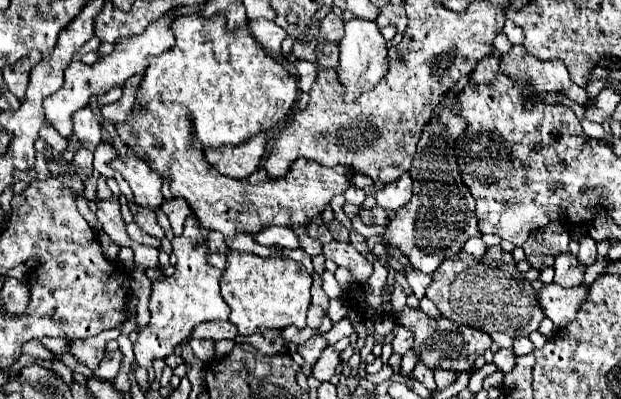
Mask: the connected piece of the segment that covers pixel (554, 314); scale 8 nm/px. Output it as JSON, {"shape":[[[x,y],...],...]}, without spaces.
{"shape":[[[552,282],[546,288],[538,290],[538,298],[544,314],[554,322],[554,326],[564,328],[576,318],[578,306],[582,306],[588,292],[590,288],[582,284],[574,288],[564,288]]]}

